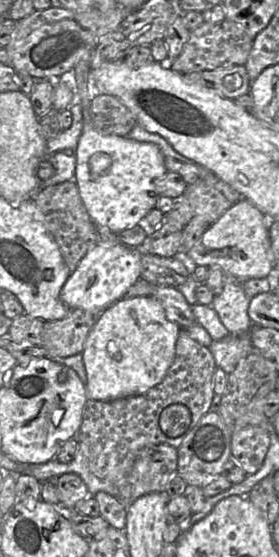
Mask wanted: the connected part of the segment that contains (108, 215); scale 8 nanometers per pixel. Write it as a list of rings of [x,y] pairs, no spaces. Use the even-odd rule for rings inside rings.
[[[95,48],[87,52],[67,76],[67,84],[73,89],[75,102],[82,107],[83,132],[77,147],[75,183],[87,213],[96,226],[108,228],[114,233],[143,223],[146,215],[156,207],[160,195],[157,181],[167,172],[160,148],[151,142],[140,142],[126,136],[103,135],[93,126],[90,107],[93,93],[88,90]]]

